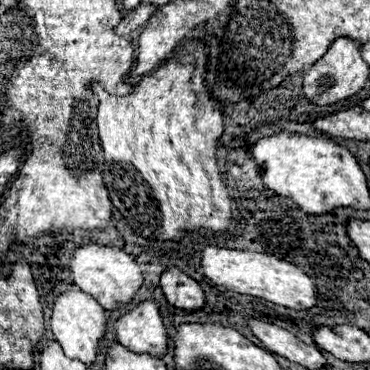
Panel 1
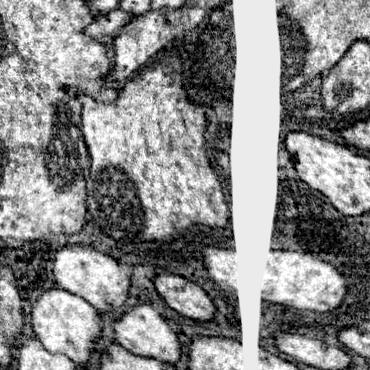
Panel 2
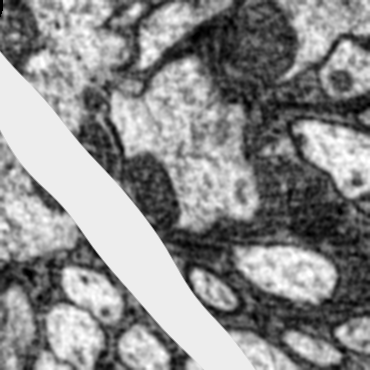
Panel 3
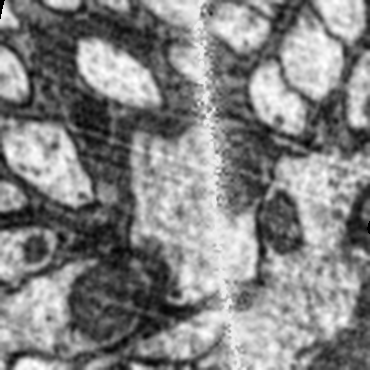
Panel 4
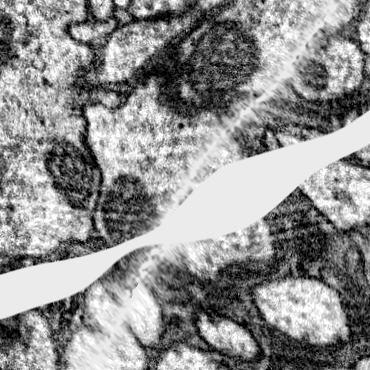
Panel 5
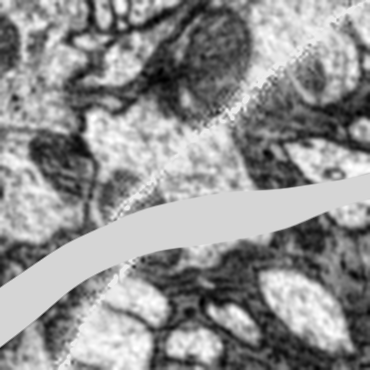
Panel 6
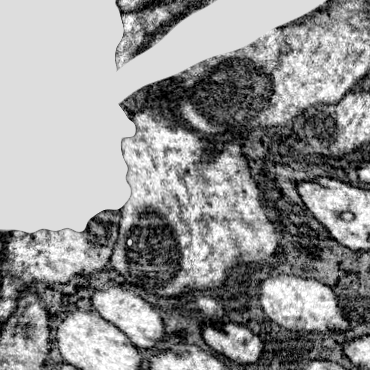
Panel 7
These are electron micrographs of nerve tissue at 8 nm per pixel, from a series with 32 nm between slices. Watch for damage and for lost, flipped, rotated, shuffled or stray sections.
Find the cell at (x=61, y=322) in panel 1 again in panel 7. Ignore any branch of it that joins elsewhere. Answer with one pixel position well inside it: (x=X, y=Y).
(x=97, y=347)

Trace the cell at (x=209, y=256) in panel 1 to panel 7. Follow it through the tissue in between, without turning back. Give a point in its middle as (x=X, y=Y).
(x=301, y=304)

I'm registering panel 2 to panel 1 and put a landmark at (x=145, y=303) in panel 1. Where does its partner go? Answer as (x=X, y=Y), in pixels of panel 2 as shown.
(x=140, y=302)

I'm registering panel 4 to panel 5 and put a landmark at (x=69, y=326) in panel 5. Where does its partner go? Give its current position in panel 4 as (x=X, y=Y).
(x=326, y=103)

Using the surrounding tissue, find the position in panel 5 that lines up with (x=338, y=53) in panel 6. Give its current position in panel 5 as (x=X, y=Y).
(x=342, y=62)

